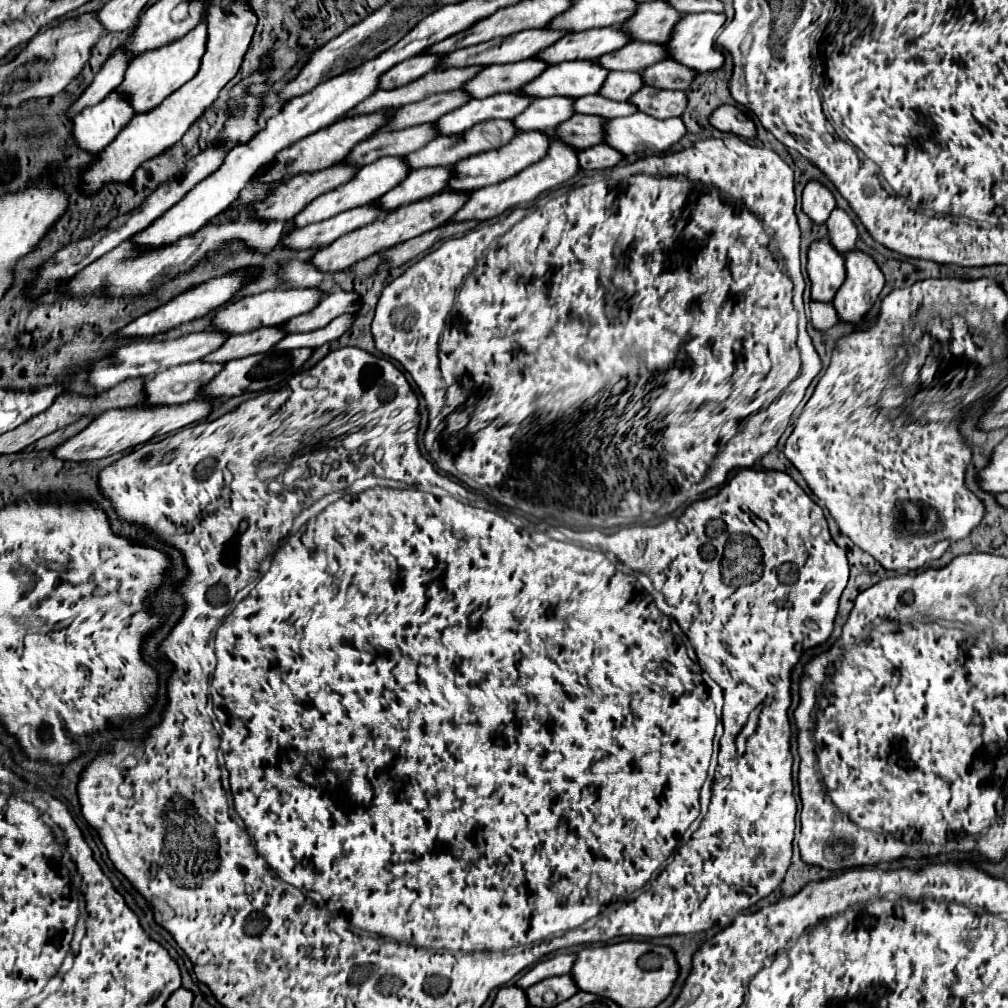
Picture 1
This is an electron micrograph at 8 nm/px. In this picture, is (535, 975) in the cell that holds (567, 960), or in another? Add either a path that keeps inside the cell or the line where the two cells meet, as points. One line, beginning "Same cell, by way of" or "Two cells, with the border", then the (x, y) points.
Same cell, by way of (547, 972)

